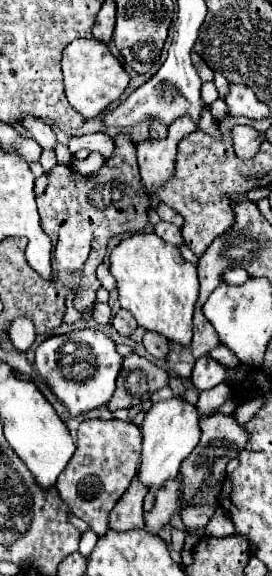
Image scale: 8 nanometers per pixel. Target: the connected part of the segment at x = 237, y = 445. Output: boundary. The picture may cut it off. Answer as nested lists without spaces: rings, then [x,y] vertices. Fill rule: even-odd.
[[[214,414],[208,416],[204,420],[200,420],[200,442],[198,446],[192,450],[192,454],[184,460],[184,464],[180,466],[180,482],[182,482],[182,502],[188,504],[198,490],[202,488],[212,488],[218,482],[224,480],[224,468],[228,464],[230,458],[240,454],[240,448],[244,448],[248,434],[244,432],[244,426],[240,426],[232,416],[224,416],[224,414]]]

